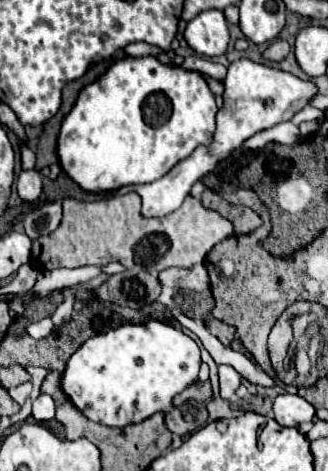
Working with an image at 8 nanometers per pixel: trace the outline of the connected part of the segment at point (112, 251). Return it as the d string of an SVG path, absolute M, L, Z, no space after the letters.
M137 193L101 201L77 201L67 197L63 199L63 221L59 229L33 241L31 259L41 271L107 265L119 261L127 269L141 267L147 273L157 275L169 267L191 269L193 265L203 263L213 245L231 235L231 221L221 217L217 211L207 209L201 199L193 195L189 195L179 209L165 217L143 217L141 199Z

